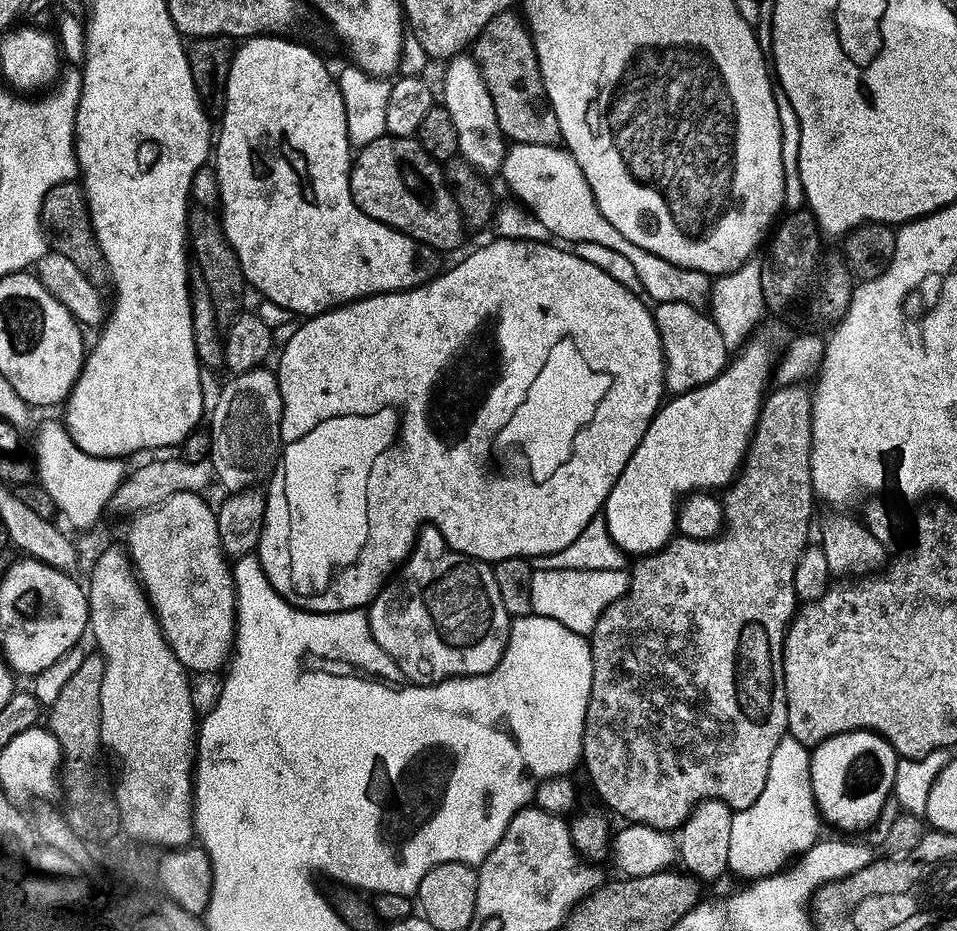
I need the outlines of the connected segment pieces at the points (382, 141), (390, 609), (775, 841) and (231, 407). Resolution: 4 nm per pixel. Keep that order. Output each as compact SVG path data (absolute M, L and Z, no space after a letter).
M411 136L378 137L355 153L350 194L370 218L404 232L437 253L452 252L464 240L466 225L444 180L443 167Z
M431 526L421 527L407 560L367 605L366 615L374 642L378 642L378 646L382 646L382 650L386 650L389 658L400 667L405 681L413 684L486 674L498 666L508 645L510 617L506 606L502 606L498 582L494 582L493 565L487 560L476 560L456 552Z
M785 734L778 746L774 746L762 794L758 794L752 805L737 809L732 814L730 840L724 847L725 861L746 862L746 854L752 850L752 872L748 872L748 880L771 876L821 839L820 824L822 817L812 793L812 754L809 745Z
M261 366L249 372L237 372L224 384L220 397L216 400L216 420L220 423L220 429L216 432L216 448L224 455L228 464L217 463L214 468L215 475L220 484L229 493L240 492L259 485L259 480L264 480L272 472L272 467L277 467L282 456L282 441L280 438L280 423L284 417L282 406L282 394L276 381L275 371L268 366Z

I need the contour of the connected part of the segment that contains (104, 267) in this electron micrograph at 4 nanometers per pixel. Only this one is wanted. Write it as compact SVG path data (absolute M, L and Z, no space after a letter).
M79 183L59 184L48 191L42 202L40 226L45 237L44 253L65 255L95 288L102 290L109 285L111 276L108 264L105 262L101 247L97 244L89 210L84 201L84 189Z

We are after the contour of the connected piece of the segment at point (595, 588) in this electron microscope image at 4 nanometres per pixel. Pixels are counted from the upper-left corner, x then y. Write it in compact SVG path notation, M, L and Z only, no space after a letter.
M536 568L530 582L532 612L562 622L566 630L591 634L596 619L628 592L630 576L624 570L542 570Z

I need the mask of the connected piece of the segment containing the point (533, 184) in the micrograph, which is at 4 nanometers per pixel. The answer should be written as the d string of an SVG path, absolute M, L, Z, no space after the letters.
M513 143L504 155L503 176L509 190L516 195L513 197L525 208L529 208L538 222L543 222L546 230L550 230L557 241L572 240L573 245L598 243L599 246L606 246L609 250L625 255L627 261L634 266L643 295L649 301L656 304L686 302L700 306L703 305L703 300L705 303L709 299L713 281L705 272L674 266L674 262L666 262L666 258L658 258L658 254L650 254L650 250L634 246L630 238L618 234L618 230L614 230L614 226L606 222L606 218L598 210L592 187L586 182L580 163L567 148L556 144Z

